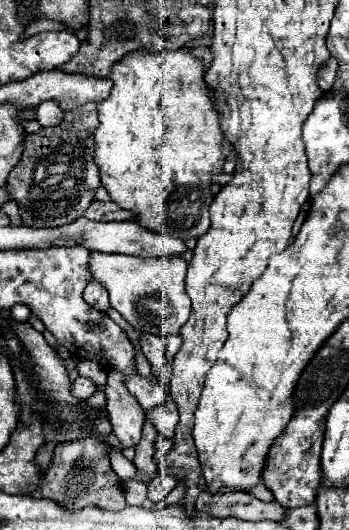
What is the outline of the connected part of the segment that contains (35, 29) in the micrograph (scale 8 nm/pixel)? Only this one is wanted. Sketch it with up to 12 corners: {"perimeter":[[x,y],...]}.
{"perimeter":[[39,19],[25,29],[25,37],[65,28],[56,21]]}

